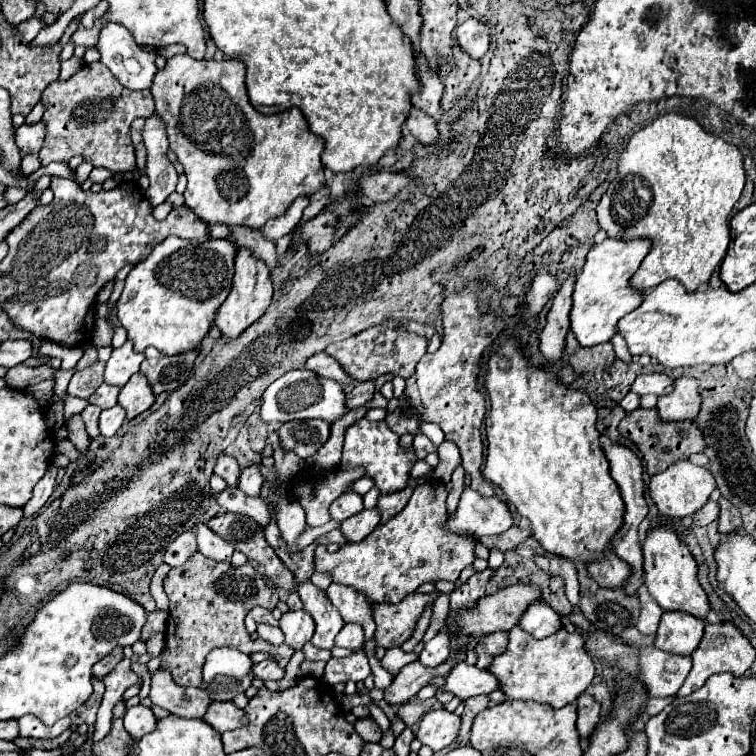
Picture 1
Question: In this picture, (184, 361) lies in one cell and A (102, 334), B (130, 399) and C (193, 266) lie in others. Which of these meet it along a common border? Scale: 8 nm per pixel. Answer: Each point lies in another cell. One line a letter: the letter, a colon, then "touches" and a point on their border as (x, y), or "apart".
A: apart
B: touches (148, 383)
C: touches (169, 354)

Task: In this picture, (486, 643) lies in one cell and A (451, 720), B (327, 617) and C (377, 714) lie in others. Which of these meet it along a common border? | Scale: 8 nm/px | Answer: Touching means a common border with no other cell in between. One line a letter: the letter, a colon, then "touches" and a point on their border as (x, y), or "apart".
A: apart
B: apart
C: apart

